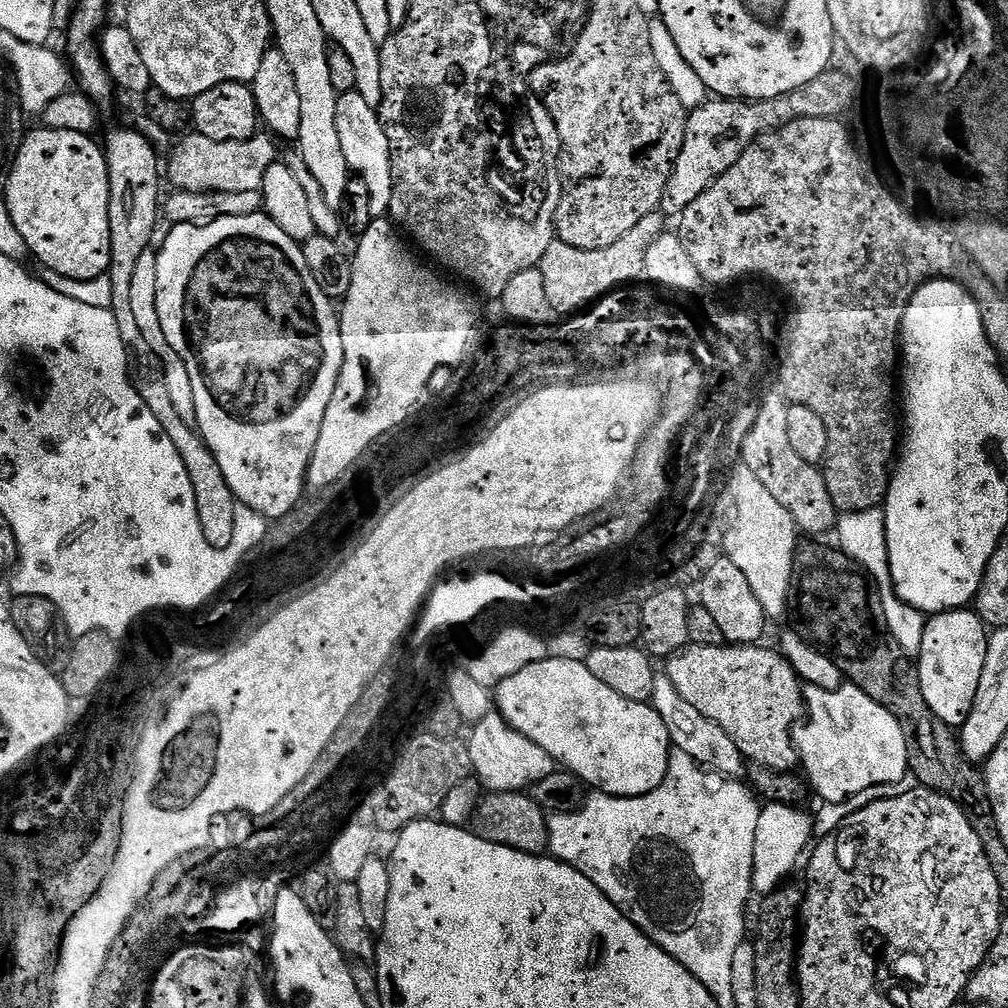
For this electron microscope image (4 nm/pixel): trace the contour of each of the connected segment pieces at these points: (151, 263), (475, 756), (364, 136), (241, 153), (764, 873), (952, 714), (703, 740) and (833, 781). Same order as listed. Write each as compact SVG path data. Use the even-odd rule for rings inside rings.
M146 251L142 254L142 258L138 258L138 267L134 270L134 282L130 282L130 311L134 313L138 330L142 330L142 338L146 338L146 346L150 346L153 354L160 359L166 390L170 394L174 410L181 416L182 422L195 425L194 385L190 382L190 370L186 370L186 362L182 362L182 358L174 354L170 342L166 342L166 334L162 334L162 318L158 318L158 262L155 251Z
M493 710L476 724L471 725L472 737L468 740L466 760L476 773L475 779L492 792L524 792L554 770L554 761L542 746L530 742L520 732L515 732L505 722L499 711ZM472 763L472 764L471 764ZM488 787L488 788L487 788Z
M341 92L336 97L338 114L338 142L342 142L342 154L346 154L349 169L362 182L366 182L366 190L370 190L370 210L373 217L388 216L388 207L392 197L392 155L389 143L386 142L386 132L380 121L377 109L372 108L362 94L357 92Z
M188 134L181 140L184 141L177 146L176 157L169 164L167 161L166 180L173 184L173 189L182 192L259 192L266 170L270 170L270 166L278 160L277 141L268 134L257 134L242 142L214 142L214 138L199 134Z
M771 802L765 803L759 809L752 851L752 891L757 897L771 897L785 883L784 876L791 874L792 867L800 860L800 855L802 860L809 851L813 843L812 836L814 837L814 820L802 809L800 806Z
M972 610L937 612L924 625L920 655L915 661L916 677L920 679L920 689L928 709L938 720L953 730L964 725L974 706L974 698L978 694L978 682L982 678L982 666L986 662L988 637L984 621Z
M666 674L657 675L650 703L666 726L669 741L675 747L677 744L688 755L685 757L691 763L699 764L701 769L707 770L712 776L722 776L726 780L736 780L745 775L746 757L736 747L730 734L726 734L726 730L722 730L722 726L718 726L702 714L698 714L698 710L694 710L694 706L690 706L683 700L678 694L678 690L674 690L674 686Z
M851 682L841 683L834 690L807 689L806 719L795 729L794 747L806 780L808 775L807 783L810 788L812 783L826 804L849 800L862 790L898 782L909 775L908 739L900 721Z

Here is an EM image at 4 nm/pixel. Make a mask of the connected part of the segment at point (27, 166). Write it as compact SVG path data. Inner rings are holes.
M37 126L36 129L29 131L25 135L22 146L18 150L16 160L12 164L12 173L8 179L6 190L2 194L3 203L8 206L10 218L14 218L14 226L18 226L18 231L26 242L29 253L41 260L44 268L57 271L58 274L66 278L88 281L96 280L107 273L110 262L112 261L112 251L110 250L110 218L108 217L108 159L104 157L103 147L99 143L92 141L91 135L74 130L54 130Z

